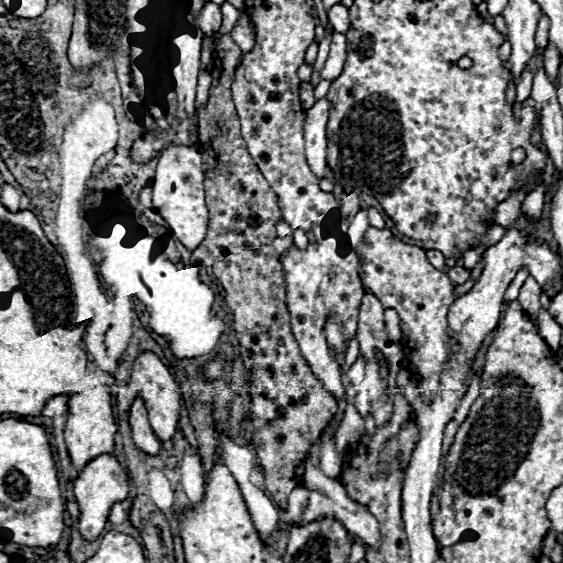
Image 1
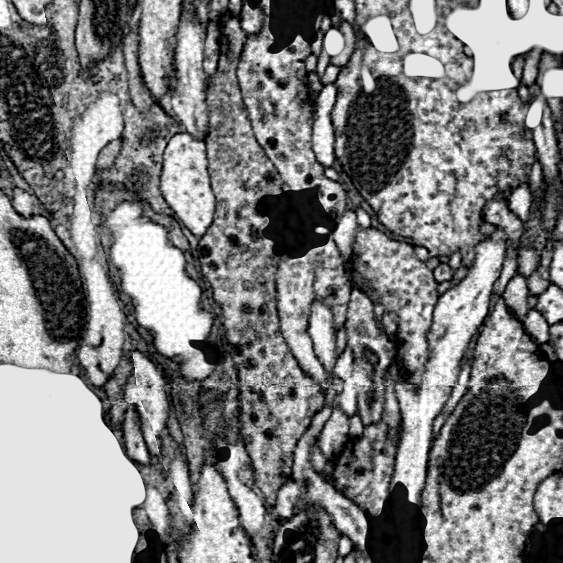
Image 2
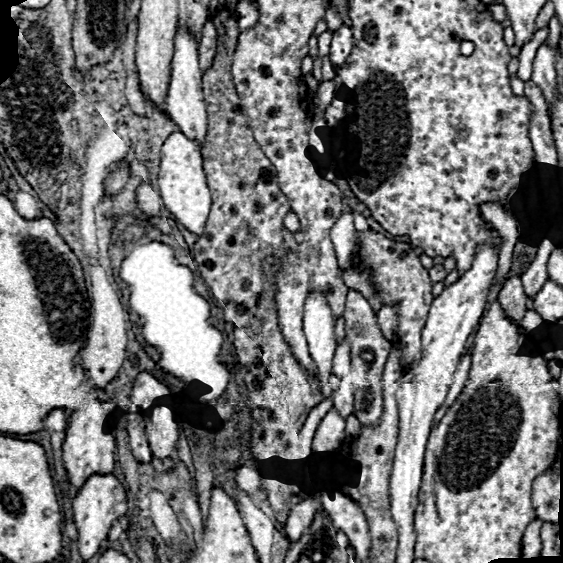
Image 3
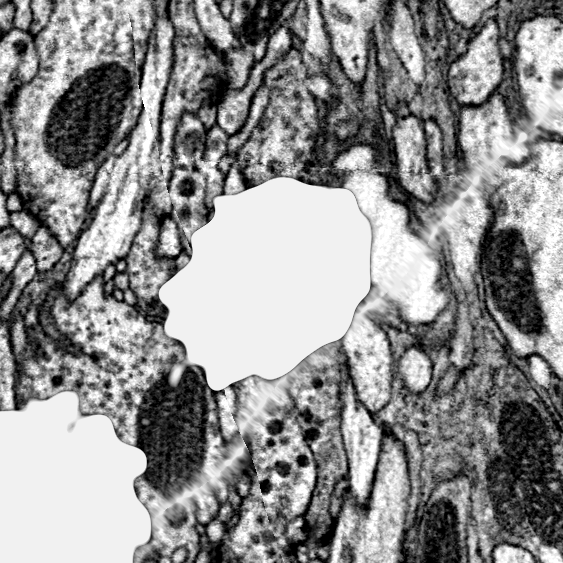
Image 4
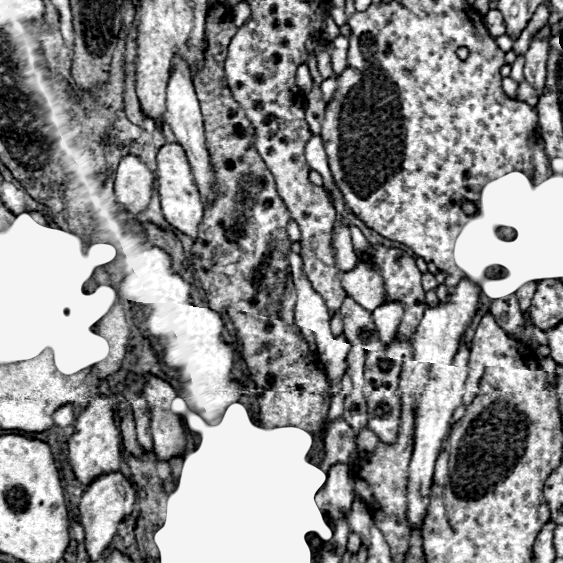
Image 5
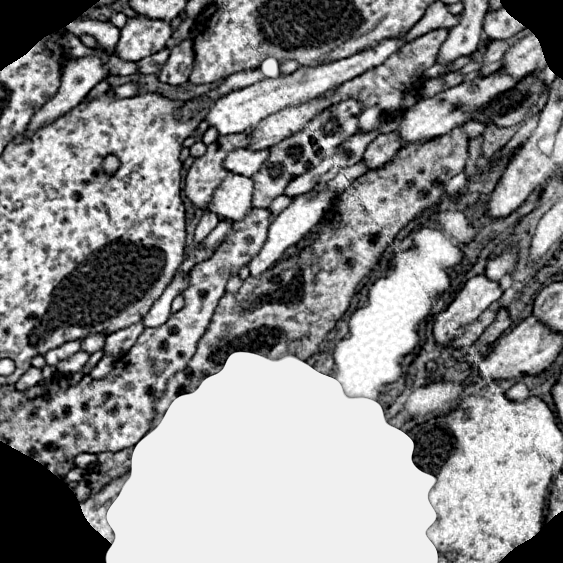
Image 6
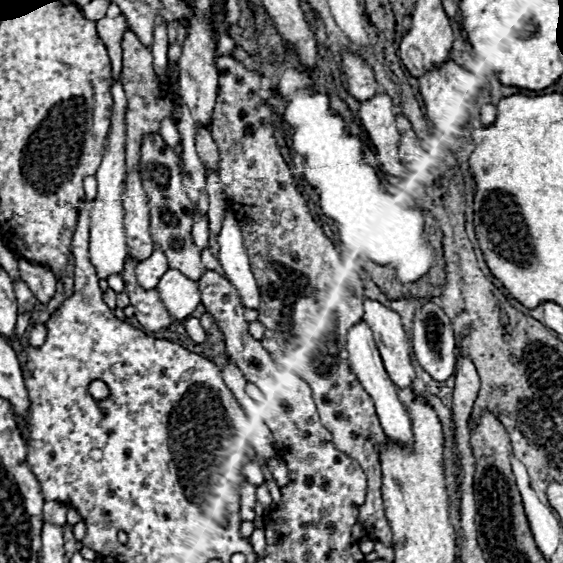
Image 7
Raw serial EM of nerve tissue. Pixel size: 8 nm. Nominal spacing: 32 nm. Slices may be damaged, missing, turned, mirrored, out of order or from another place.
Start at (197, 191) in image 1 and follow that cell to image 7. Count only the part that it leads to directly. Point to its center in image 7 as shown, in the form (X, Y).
(390, 340)

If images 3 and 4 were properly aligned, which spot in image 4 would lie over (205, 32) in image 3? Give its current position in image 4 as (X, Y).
(339, 512)

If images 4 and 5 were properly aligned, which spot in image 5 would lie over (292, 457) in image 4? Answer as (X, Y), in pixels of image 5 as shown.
(250, 88)

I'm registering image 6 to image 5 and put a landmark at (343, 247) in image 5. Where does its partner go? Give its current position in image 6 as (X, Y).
(216, 239)

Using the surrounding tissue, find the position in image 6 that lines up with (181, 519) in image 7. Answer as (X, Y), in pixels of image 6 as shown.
(31, 297)

